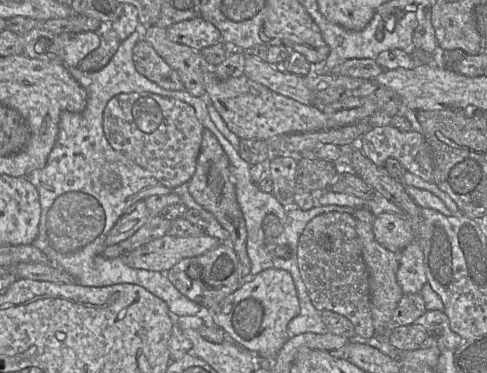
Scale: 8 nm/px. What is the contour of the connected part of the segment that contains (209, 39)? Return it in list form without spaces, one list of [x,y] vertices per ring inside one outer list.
[[[201,17],[175,23],[166,33],[169,40],[199,51],[222,41],[219,30]]]

